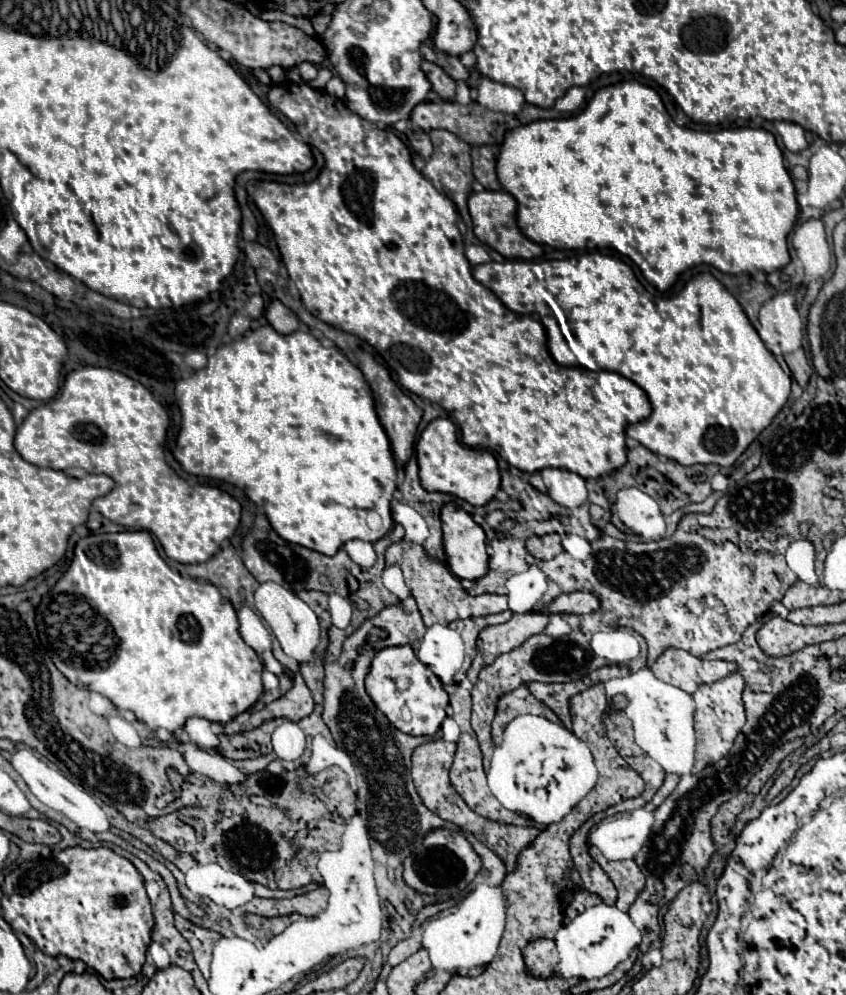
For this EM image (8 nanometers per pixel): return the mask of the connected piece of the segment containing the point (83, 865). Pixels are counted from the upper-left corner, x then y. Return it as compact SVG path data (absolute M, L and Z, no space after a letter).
M68 847L48 859L22 863L18 869L6 875L2 893L2 909L6 923L12 925L14 931L22 931L26 937L30 937L42 953L52 957L66 955L70 959L82 959L104 979L126 979L140 973L146 949L150 945L154 915L142 875L128 859L116 855L112 849Z

